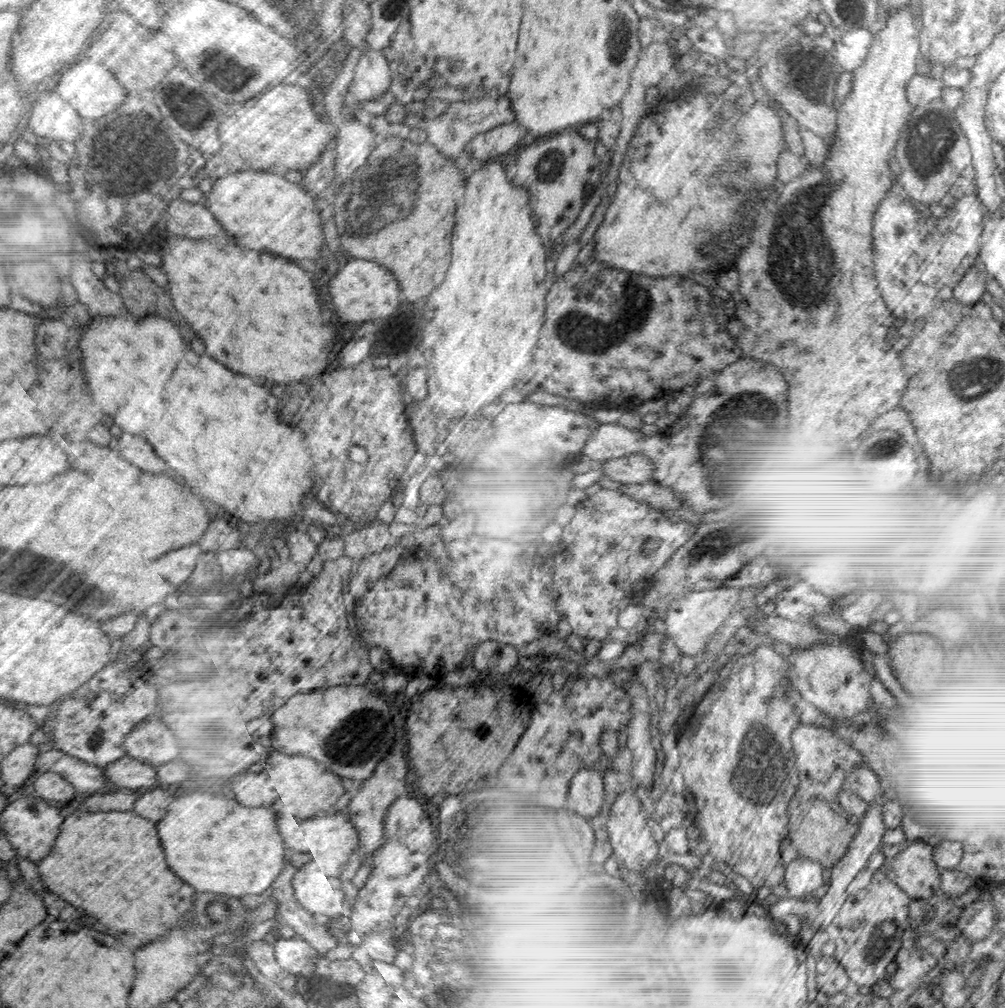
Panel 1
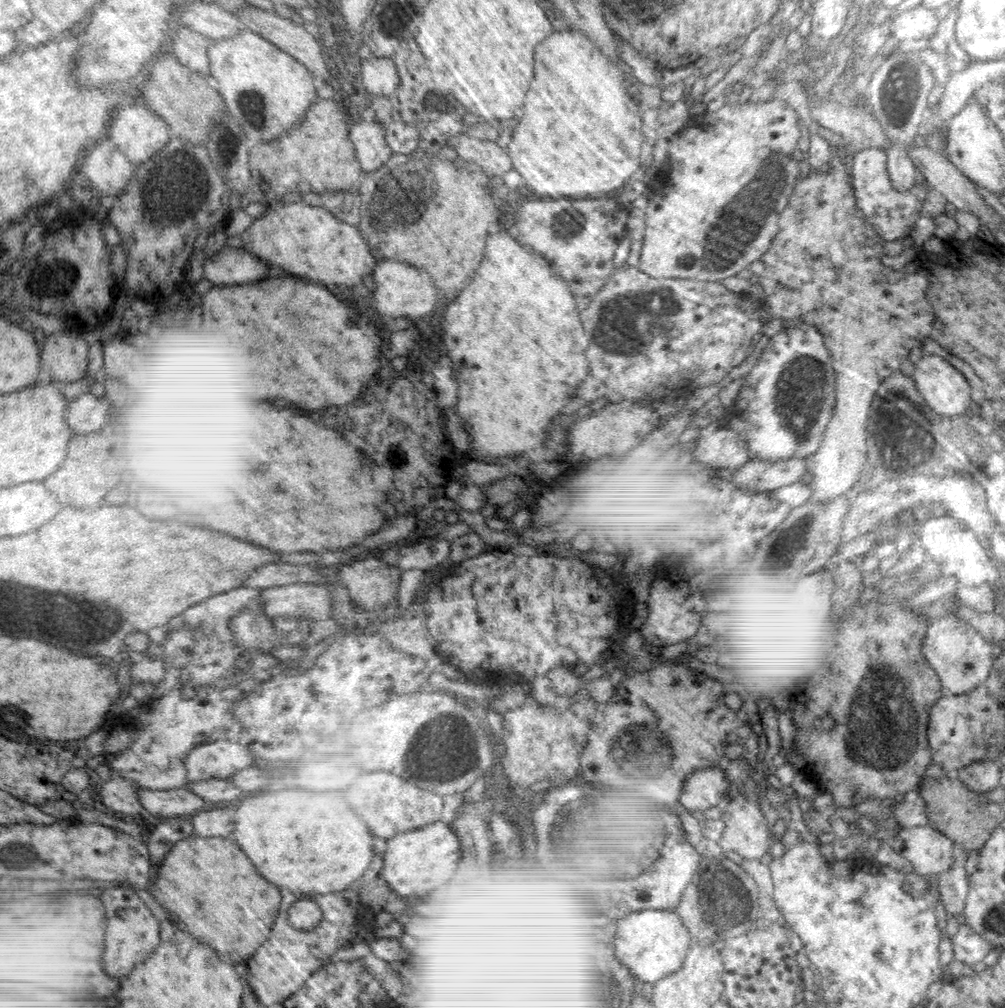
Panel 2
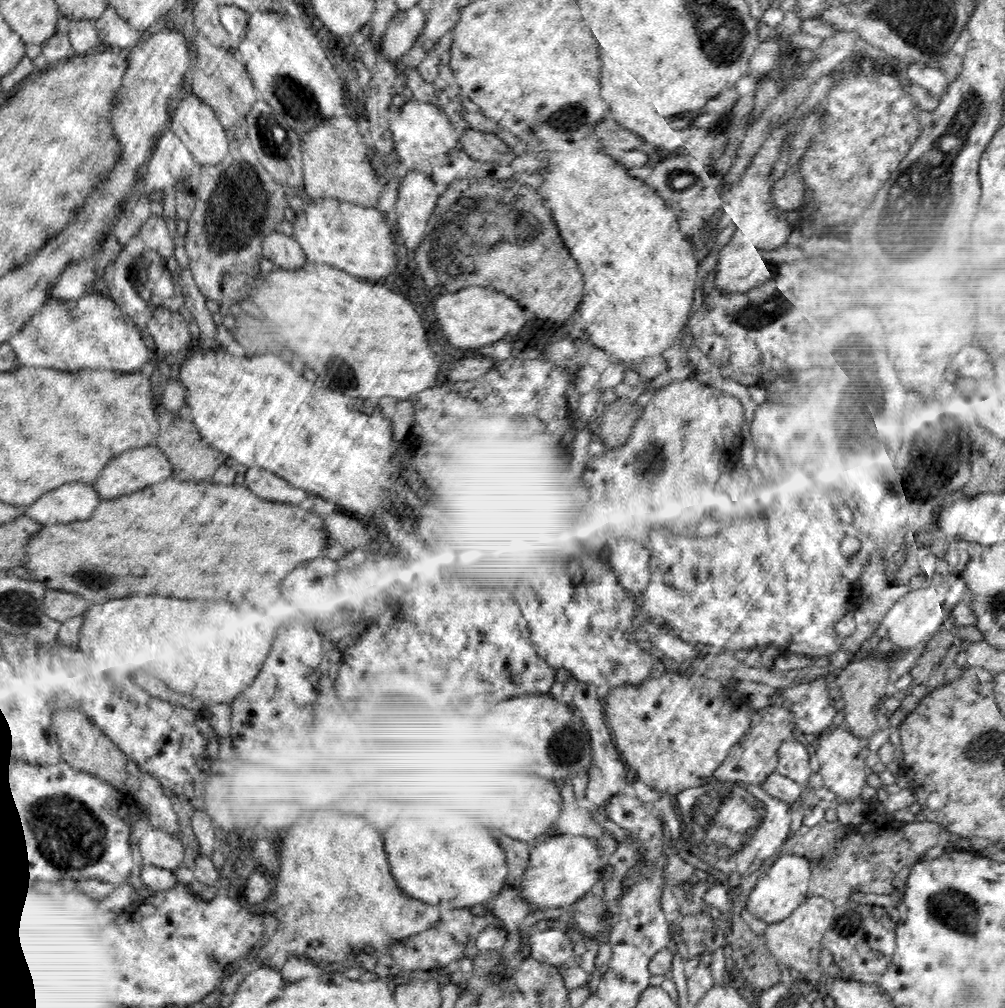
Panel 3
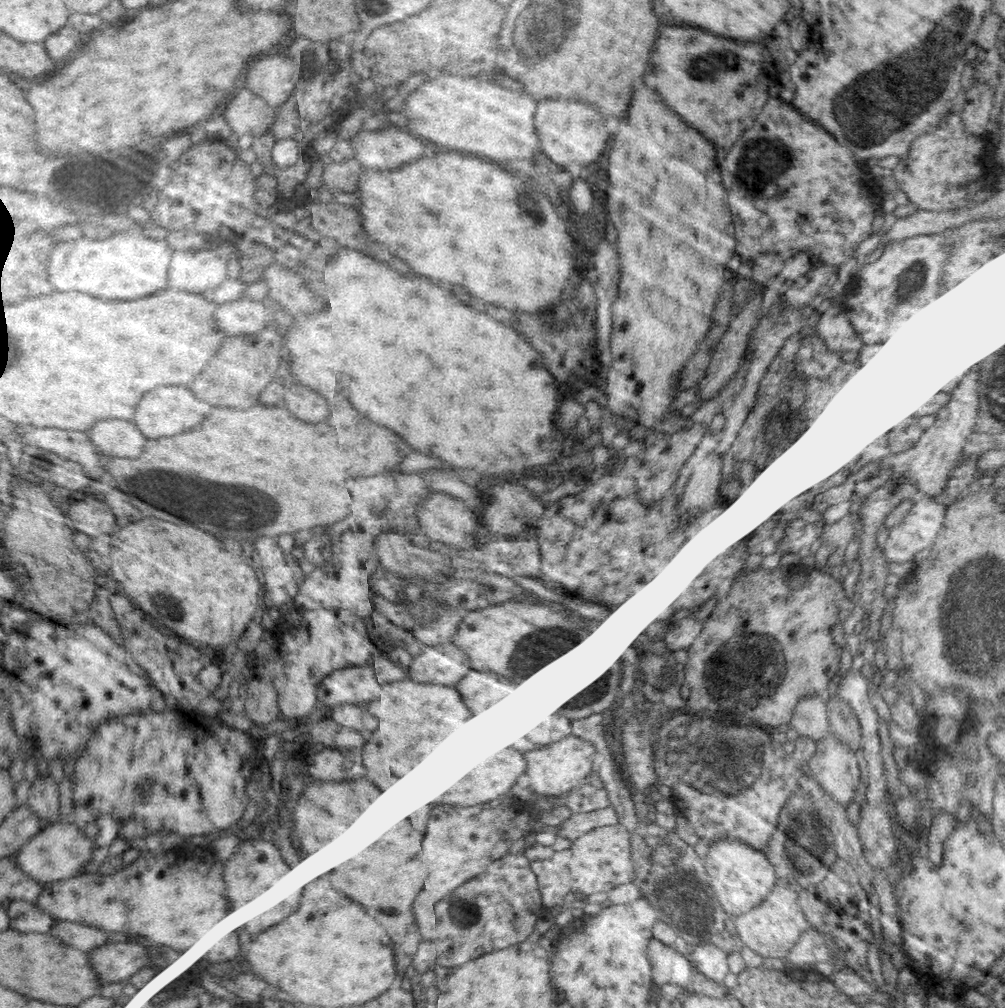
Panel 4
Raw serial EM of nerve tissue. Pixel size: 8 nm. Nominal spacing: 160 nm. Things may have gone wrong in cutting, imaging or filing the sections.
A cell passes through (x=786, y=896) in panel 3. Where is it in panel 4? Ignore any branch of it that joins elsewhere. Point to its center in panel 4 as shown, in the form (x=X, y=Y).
(x=739, y=876)

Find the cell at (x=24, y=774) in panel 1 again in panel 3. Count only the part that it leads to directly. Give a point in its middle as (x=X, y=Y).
(x=219, y=806)

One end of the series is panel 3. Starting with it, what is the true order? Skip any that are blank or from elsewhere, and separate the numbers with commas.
3, 1, 2, 4

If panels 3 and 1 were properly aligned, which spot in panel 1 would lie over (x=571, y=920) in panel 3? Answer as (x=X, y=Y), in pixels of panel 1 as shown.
(x=312, y=934)

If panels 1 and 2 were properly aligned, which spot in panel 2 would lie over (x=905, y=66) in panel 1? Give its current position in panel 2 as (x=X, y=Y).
(x=872, y=8)

